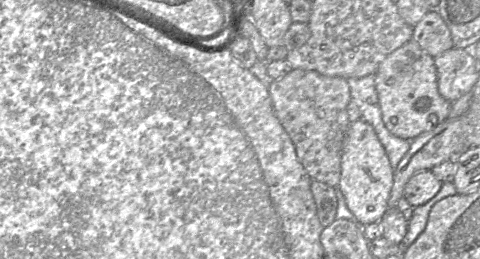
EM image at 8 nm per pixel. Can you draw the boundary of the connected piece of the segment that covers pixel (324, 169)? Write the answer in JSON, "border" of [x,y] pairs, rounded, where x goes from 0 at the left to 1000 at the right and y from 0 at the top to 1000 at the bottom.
{"border":[[[608,266],[592,297],[563,313],[558,355],[571,432],[604,525],[619,606],[646,687],[694,726],[704,718],[715,548],[729,486],[723,409],[733,378],[723,305]]]}

